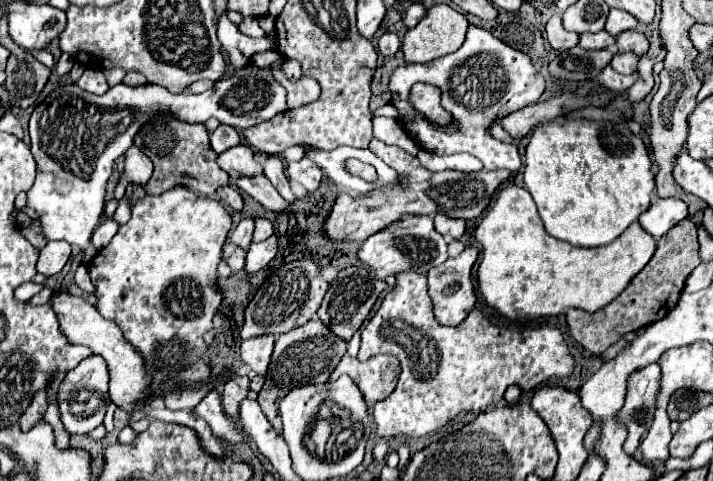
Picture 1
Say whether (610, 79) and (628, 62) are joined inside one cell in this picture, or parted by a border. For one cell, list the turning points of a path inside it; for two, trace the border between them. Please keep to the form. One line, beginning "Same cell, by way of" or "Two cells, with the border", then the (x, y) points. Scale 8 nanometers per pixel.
Two cells, with the border (610, 65), (617, 72), (619, 72), (619, 74), (622, 75), (631, 75), (633, 74), (633, 72), (637, 71)

